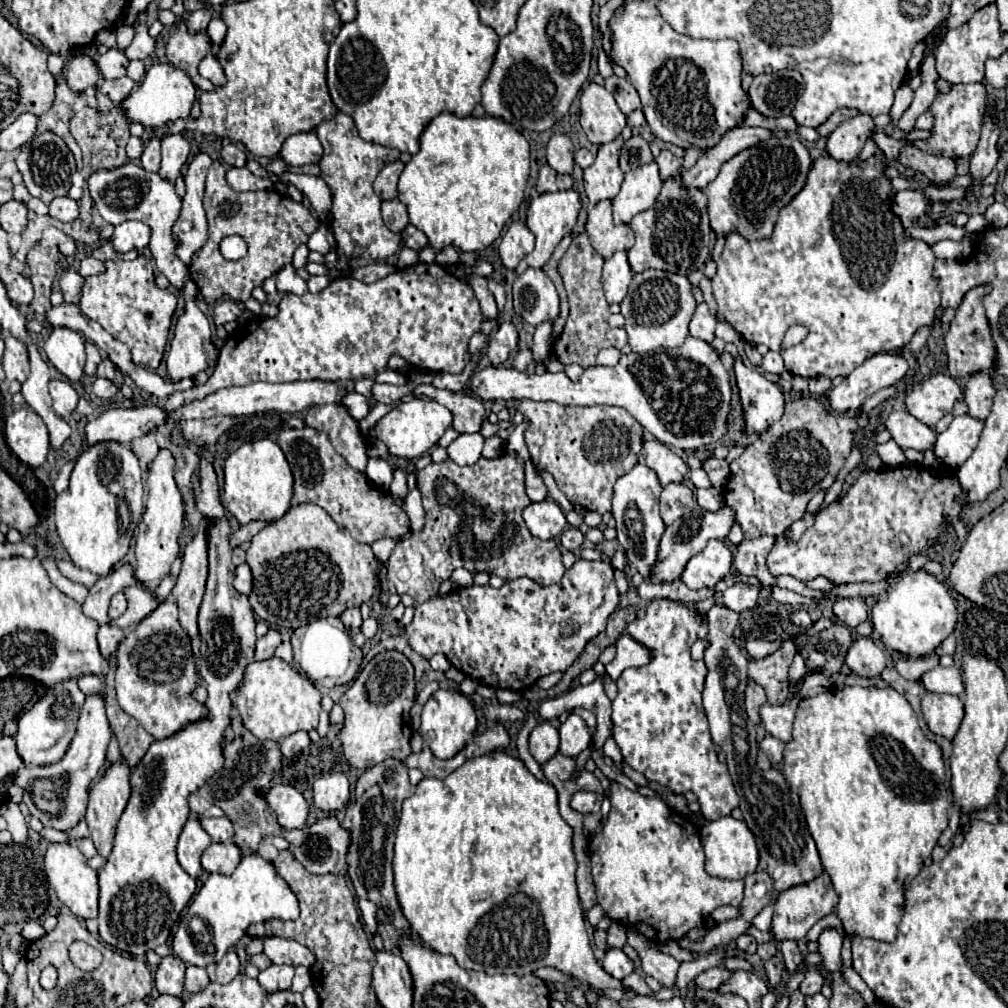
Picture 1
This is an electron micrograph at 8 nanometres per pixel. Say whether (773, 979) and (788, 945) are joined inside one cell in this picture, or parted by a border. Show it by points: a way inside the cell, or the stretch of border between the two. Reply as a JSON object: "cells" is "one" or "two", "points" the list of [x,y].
{"cells":"two","points":[[779,954],[781,957],[783,957],[785,967],[787,968],[787,974]]}

